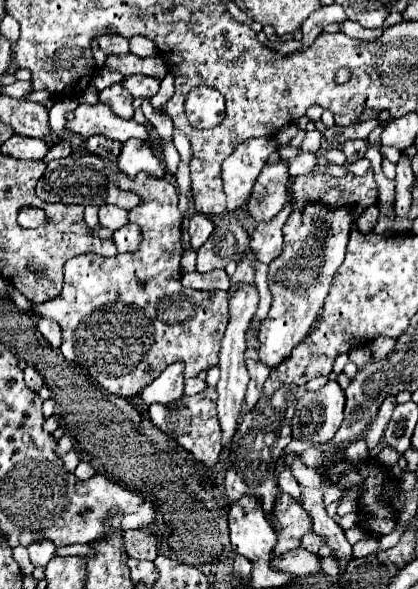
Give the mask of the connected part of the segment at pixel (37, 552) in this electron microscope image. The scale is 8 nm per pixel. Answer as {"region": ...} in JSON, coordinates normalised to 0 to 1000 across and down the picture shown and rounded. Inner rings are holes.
{"region":[[[96,919],[96,922],[77,922],[67,929],[67,939],[72,939],[72,952],[81,963],[105,963],[115,959],[120,946],[129,942],[134,929],[120,922],[120,919]]]}

